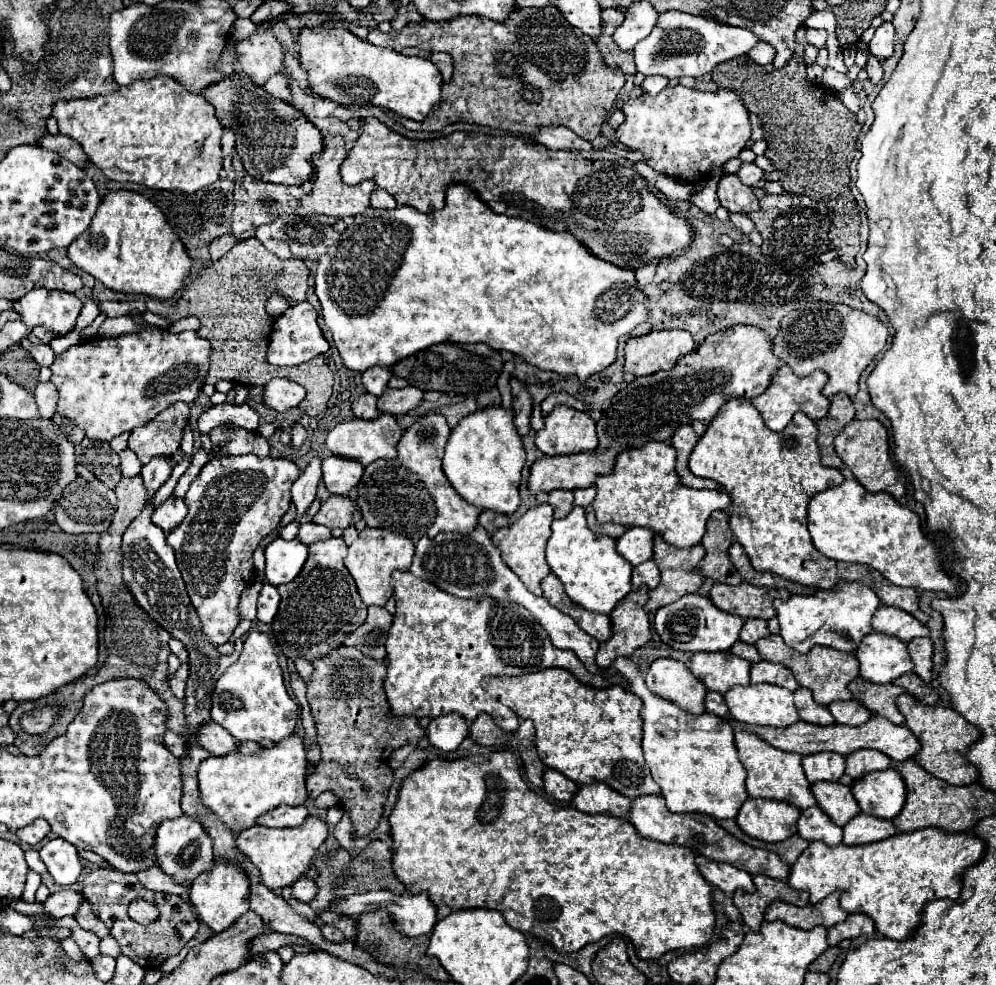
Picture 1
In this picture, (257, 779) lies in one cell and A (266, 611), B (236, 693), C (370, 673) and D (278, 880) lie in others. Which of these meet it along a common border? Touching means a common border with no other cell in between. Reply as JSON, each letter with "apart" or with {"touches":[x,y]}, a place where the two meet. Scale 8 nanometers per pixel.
{"A":"apart","B":{"touches":[285,737]},"C":{"touches":[305,785]},"D":{"touches":[247,828]}}

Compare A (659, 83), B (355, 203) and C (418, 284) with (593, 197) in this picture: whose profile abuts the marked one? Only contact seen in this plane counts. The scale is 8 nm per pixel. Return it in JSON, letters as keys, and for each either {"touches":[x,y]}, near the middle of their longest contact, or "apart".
{"A":"apart","B":{"touches":[352,184]},"C":{"touches":[539,225]}}

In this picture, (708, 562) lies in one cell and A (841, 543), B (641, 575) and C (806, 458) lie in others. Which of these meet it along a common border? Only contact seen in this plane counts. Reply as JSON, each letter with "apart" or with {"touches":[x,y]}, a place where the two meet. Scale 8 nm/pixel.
{"A":"apart","B":"apart","C":{"touches":[729,526]}}

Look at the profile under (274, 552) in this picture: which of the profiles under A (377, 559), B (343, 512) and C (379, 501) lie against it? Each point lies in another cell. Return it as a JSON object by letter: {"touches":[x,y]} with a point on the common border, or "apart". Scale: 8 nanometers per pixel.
{"A":"apart","B":"apart","C":"apart"}

